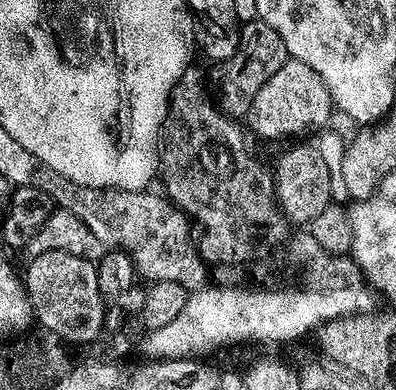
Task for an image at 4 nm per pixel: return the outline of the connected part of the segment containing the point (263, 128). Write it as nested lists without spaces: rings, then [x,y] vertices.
[[[292,57],[259,89],[255,97],[255,105],[251,105],[247,116],[248,126],[254,136],[262,135],[265,139],[289,139],[305,137],[308,131],[320,132],[330,126],[329,118],[335,115],[333,98],[323,85],[323,77],[311,69],[311,65],[303,65],[303,61]]]

